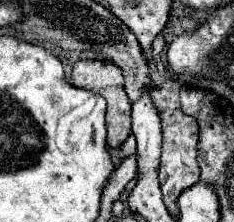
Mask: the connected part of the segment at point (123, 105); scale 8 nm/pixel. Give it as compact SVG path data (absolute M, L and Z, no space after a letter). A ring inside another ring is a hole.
M85 59L73 65L73 85L99 93L107 101L107 145L119 147L131 133L131 101L125 93L123 71L113 61Z

